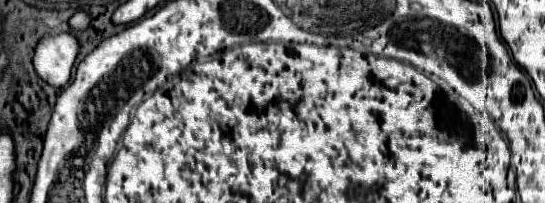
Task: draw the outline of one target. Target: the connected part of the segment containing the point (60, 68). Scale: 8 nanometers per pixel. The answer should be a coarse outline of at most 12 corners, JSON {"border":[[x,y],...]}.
{"border":[[74,33],[46,35],[34,49],[34,69],[64,87],[78,57]]}

